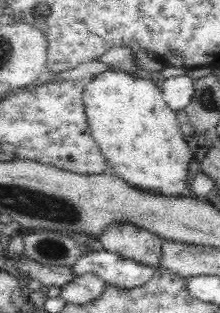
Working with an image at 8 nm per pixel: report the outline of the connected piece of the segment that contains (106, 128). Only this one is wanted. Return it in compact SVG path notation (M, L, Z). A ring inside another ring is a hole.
M107 70L84 82L82 101L92 137L101 149L106 165L113 168L118 177L130 187L153 195L177 197L188 194L187 174L192 152L180 131L176 111L168 107L157 84L150 78L135 77L132 72Z

